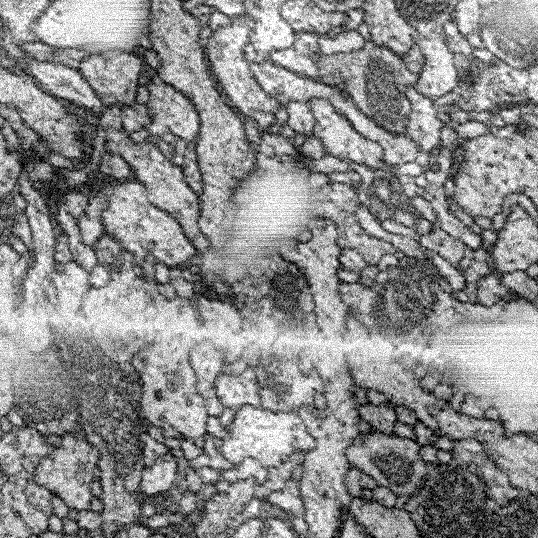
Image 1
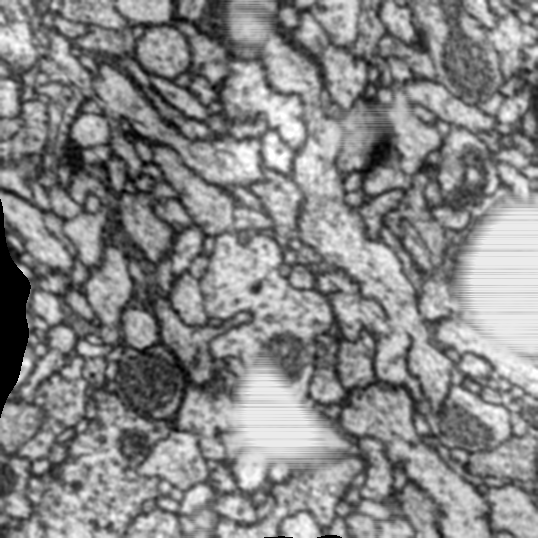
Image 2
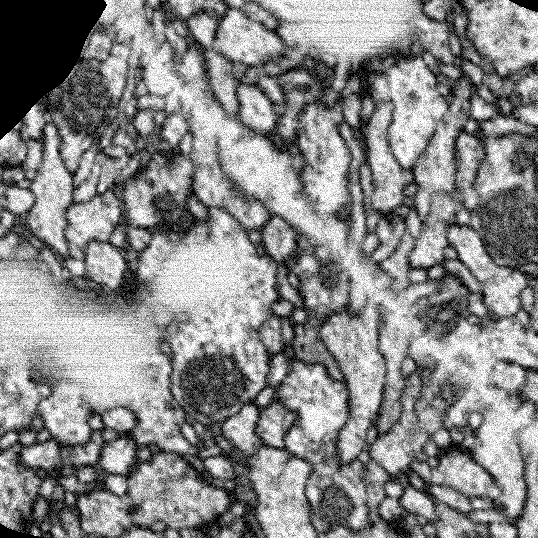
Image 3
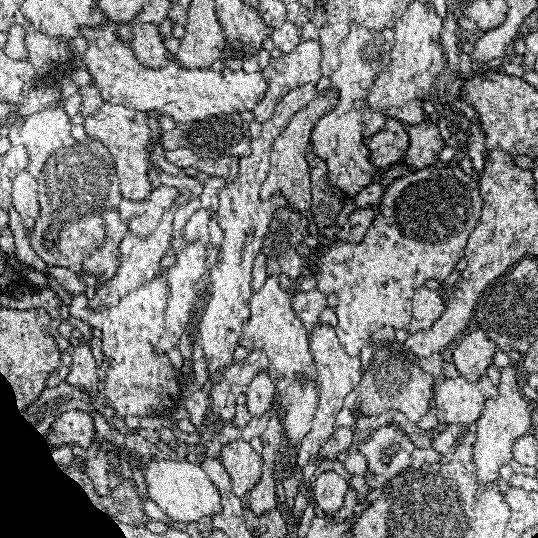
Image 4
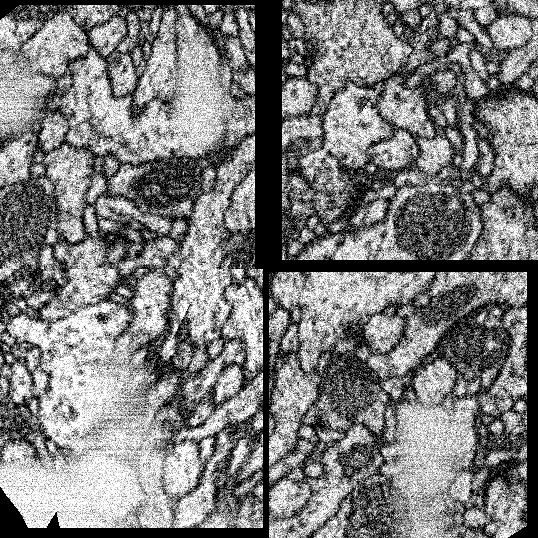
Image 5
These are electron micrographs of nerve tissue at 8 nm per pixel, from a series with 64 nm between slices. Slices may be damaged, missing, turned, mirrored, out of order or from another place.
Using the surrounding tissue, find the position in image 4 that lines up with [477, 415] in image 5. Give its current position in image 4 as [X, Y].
[522, 381]

